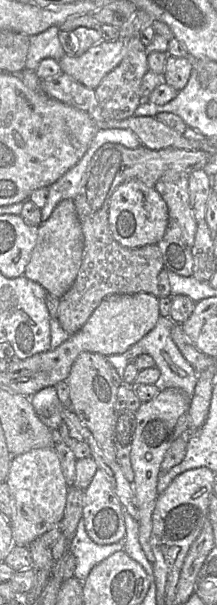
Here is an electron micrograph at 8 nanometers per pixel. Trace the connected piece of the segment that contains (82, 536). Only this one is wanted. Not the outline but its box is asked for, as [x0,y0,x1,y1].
[69,517,124,582]

